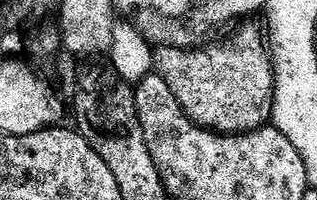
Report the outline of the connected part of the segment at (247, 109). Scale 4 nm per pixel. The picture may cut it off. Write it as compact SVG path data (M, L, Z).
M263 45L252 49L202 49L184 52L187 54L183 57L183 77L195 104L194 120L208 130L226 135L246 135L266 126L272 120L275 103L277 107L277 65L272 50Z

